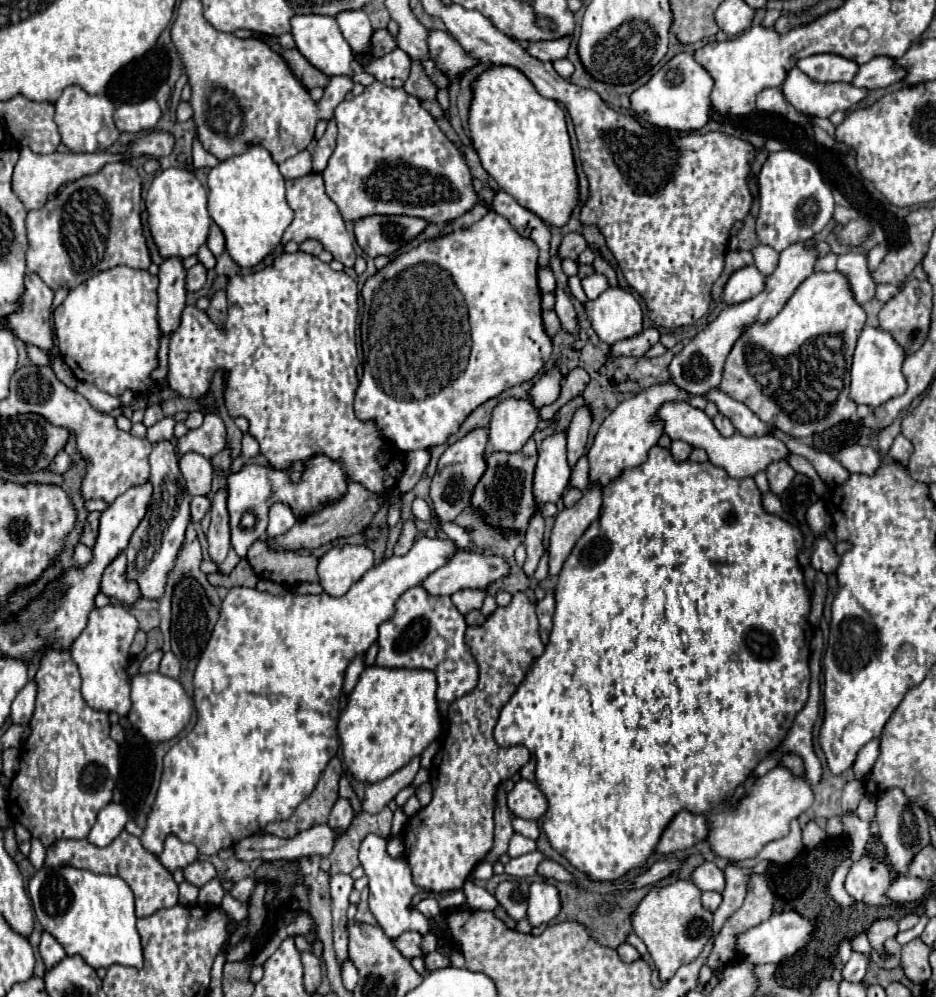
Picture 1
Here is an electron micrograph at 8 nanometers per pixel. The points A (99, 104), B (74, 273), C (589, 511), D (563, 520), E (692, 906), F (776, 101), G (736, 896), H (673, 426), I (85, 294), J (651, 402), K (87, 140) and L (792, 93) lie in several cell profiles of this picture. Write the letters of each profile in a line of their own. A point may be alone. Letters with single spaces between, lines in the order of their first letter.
A K
B
C D
E
F
G
H
I
J
L

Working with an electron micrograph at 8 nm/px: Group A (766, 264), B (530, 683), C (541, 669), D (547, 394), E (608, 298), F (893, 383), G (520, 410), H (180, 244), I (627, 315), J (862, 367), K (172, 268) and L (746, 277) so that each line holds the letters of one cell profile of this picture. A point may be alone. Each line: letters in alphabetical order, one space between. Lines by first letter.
A
B C
D
E I
F J
G
H
K
L

